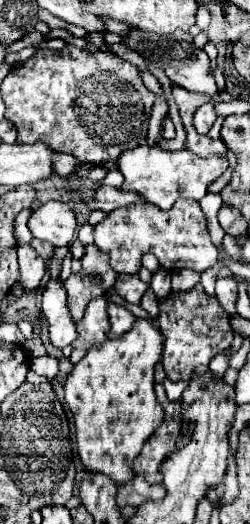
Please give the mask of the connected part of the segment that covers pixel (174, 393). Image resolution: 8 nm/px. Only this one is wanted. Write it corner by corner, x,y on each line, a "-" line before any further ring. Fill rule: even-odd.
165,377
165,381
163,381
163,387
165,387
165,391
167,391
167,397
169,397
169,401
179,401
179,399
181,399
181,395
183,395
183,391
189,387
189,383
187,383
187,381
173,383
171,379
167,379
167,377

